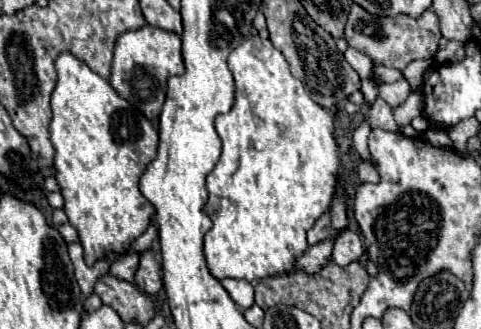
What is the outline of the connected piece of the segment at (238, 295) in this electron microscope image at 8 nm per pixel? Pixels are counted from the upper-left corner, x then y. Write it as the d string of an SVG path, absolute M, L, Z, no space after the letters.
M221 280L223 288L229 292L229 296L235 300L237 306L241 306L241 310L247 310L255 304L253 300L253 286L247 280Z

